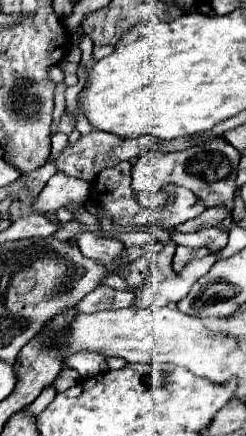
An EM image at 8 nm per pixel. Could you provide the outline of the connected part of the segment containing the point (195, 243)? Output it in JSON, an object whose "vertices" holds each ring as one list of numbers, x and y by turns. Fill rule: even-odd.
{"vertices":[[168,229,168,233,176,245,184,245,184,247,192,247,192,249,206,247,210,251,218,251,218,249,224,249,228,243,228,233,222,229,196,231,196,233,172,233,172,229]]}

